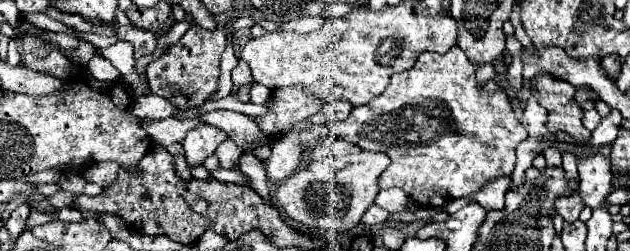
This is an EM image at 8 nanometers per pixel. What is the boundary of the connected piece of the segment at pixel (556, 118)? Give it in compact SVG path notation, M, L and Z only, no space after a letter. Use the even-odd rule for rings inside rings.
M540 73L534 77L532 85L536 87L538 103L548 111L548 133L568 133L572 143L590 145L592 133L582 125L584 111L578 103L574 103L576 87L568 85L568 81L560 81L548 73Z

